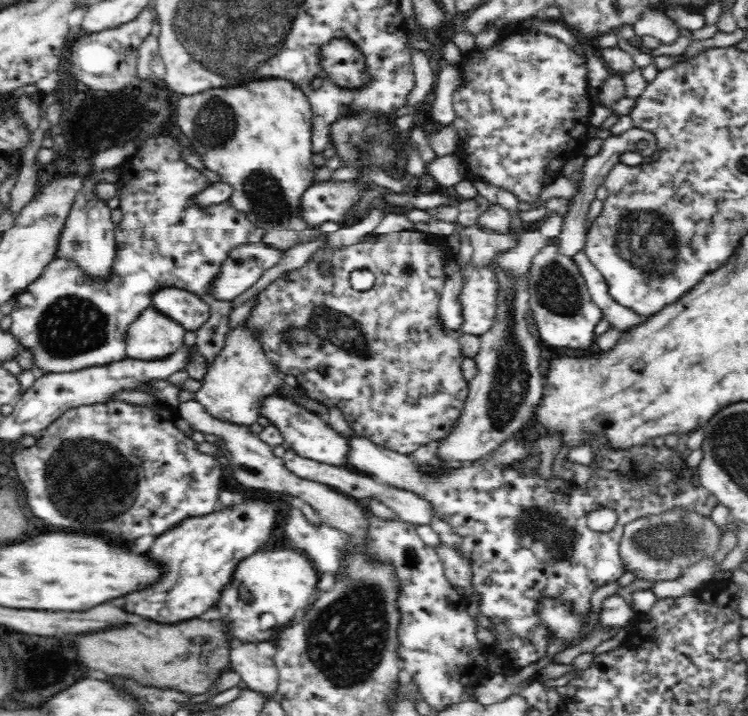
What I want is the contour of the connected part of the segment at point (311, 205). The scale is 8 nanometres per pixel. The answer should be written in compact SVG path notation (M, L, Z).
M336 182L332 186L316 183L302 195L301 218L309 228L319 228L324 222L338 222L344 212L360 200L362 194L362 184L354 182Z

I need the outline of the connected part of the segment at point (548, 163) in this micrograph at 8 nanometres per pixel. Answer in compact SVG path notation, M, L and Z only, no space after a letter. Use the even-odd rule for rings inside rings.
M530 29L526 34L514 34L508 38L498 38L497 41L488 48L474 48L461 54L461 60L456 66L462 78L462 84L454 90L452 101L455 111L455 120L453 129L458 135L457 149L460 163L464 166L465 177L463 180L474 182L487 182L496 188L507 190L516 196L519 202L535 203L542 198L542 192L561 176L564 165L572 158L583 156L587 143L590 140L590 128L593 125L590 120L591 108L594 106L592 96L589 94L589 78L586 58L580 58L574 53L565 41L558 39L556 36L548 35L538 29Z

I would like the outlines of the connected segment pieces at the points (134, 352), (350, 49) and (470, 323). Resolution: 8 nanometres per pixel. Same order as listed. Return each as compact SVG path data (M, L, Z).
M153 306L143 309L128 328L126 357L138 361L165 360L183 346L186 331Z
M334 39L320 48L320 65L340 91L358 91L370 84L362 50L347 39Z
M470 264L462 269L464 288L460 301L464 307L464 324L460 332L482 336L494 324L499 286L490 267L475 268Z

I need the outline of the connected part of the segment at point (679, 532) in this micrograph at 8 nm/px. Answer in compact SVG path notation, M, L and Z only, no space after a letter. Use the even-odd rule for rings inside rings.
M684 512L658 514L658 516L630 521L623 526L623 536L619 540L620 557L624 556L632 564L630 570L638 572L642 578L676 580L680 577L680 570L684 566L690 566L702 560L704 552L712 556L720 540L712 522L704 522L704 526L694 524L694 528L690 530L694 538L688 536L688 516Z

